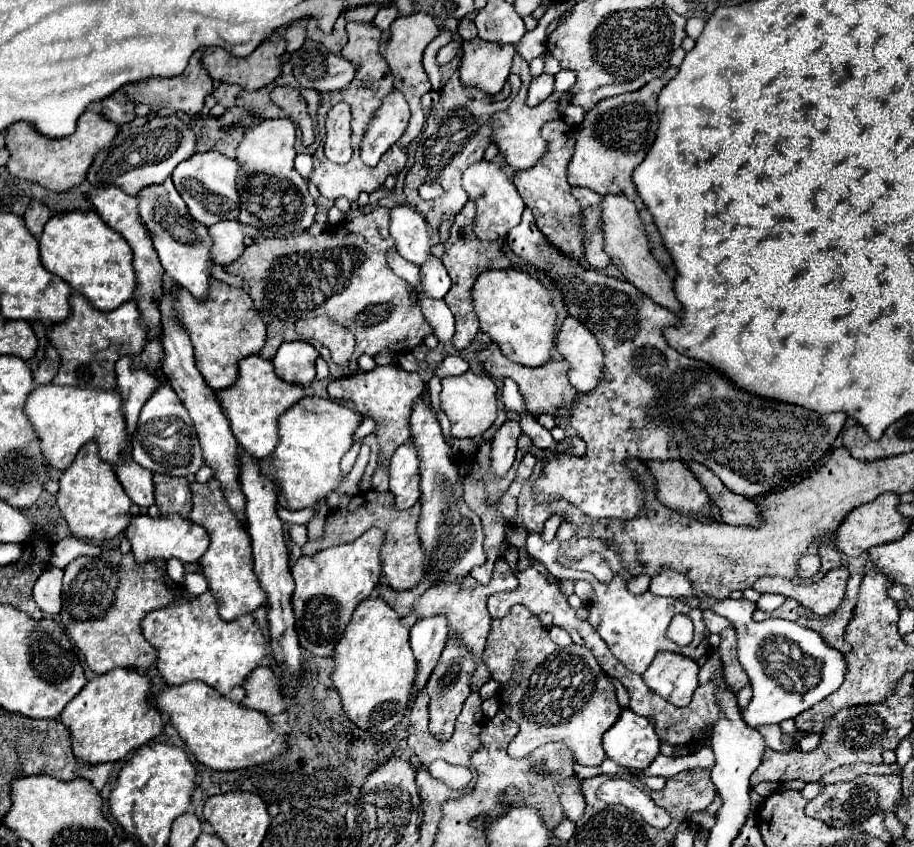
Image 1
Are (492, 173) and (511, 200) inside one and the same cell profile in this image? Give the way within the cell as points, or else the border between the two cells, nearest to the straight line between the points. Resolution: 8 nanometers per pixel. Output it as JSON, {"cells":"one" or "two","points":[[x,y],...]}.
{"cells":"one","points":[[502,188]]}

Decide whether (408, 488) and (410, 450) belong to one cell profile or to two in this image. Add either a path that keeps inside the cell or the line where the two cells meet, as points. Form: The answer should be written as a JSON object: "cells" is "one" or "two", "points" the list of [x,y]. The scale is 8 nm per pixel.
{"cells":"one","points":[[408,490],[400,491],[404,471]]}

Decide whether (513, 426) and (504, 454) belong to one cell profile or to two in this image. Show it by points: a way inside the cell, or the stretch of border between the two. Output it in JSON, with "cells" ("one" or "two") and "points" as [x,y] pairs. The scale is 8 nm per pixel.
{"cells":"one","points":[[502,449]]}

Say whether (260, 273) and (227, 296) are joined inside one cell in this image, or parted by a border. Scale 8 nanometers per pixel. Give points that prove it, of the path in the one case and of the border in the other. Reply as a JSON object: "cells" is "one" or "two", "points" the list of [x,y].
{"cells":"two","points":[[243,288],[244,292],[249,294],[250,300],[253,300],[254,308],[259,312],[261,319],[267,326],[265,346],[259,351],[259,354]]}

